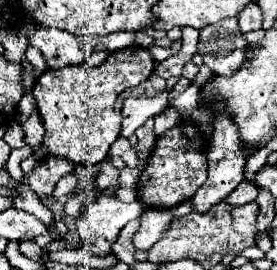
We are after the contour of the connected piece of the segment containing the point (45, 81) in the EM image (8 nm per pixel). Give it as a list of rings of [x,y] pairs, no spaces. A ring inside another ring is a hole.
[[[128,46],[124,50],[112,52],[100,66],[90,68],[88,64],[76,64],[76,66],[64,66],[58,70],[46,70],[34,86],[34,98],[36,98],[36,108],[38,114],[44,122],[44,140],[42,144],[48,148],[52,156],[68,158],[74,164],[100,164],[106,160],[110,146],[114,140],[120,136],[120,126],[122,126],[122,114],[116,112],[114,102],[120,92],[126,88],[138,86],[144,82],[150,74],[154,72],[154,58],[146,48],[140,46]]]

